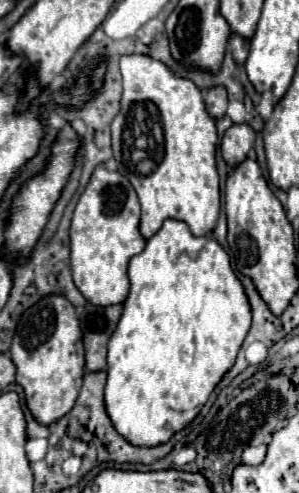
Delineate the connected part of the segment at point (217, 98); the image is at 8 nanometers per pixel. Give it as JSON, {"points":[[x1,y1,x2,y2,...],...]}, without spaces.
{"points":[[217,86,217,88,211,88,211,90,205,90,203,92,203,102,207,106,207,112,211,118,223,118,225,116,225,110,227,110,227,92,225,88]]}

